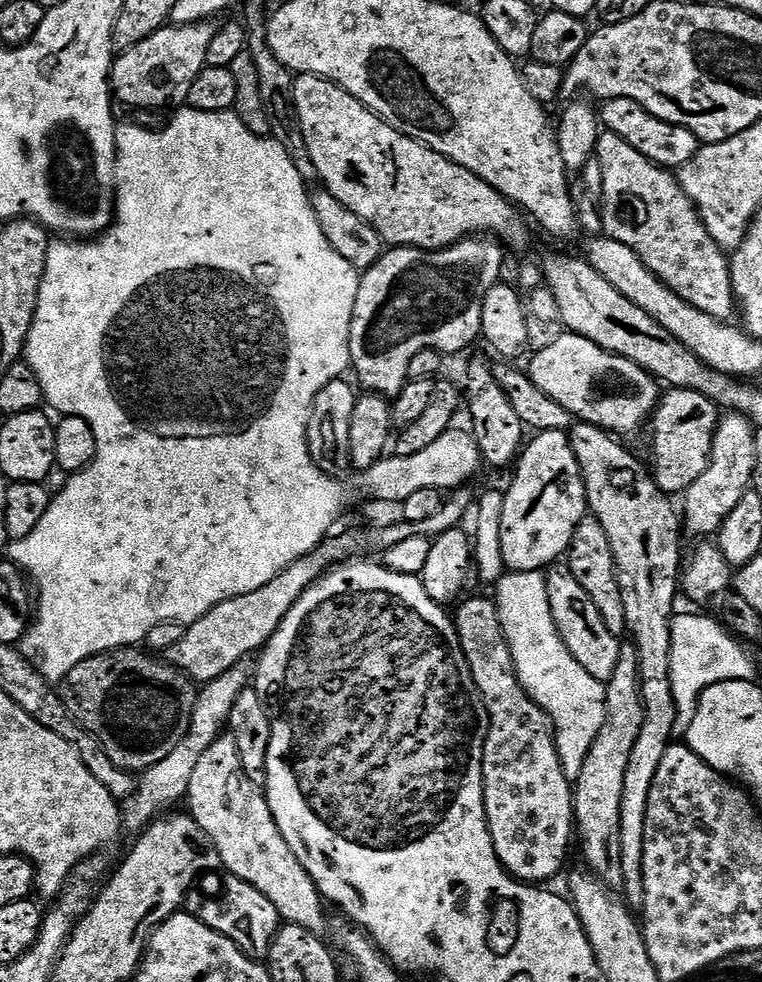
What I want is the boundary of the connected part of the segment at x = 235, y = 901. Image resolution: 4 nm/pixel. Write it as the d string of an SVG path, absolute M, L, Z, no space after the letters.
M235 878L225 881L224 893L206 901L198 909L199 918L206 926L210 926L210 930L230 938L230 942L241 948L245 956L257 962L263 961L274 942L276 932L282 926L278 910L274 902L270 902L270 898L262 894L262 890L254 890L254 886L250 886L246 881Z

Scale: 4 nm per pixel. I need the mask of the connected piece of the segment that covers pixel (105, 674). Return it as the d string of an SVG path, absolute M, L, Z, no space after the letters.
M129 646L91 656L86 662L78 662L62 682L64 704L73 718L101 744L114 766L131 774L147 772L186 738L198 695L197 685L187 674L177 672L173 664L147 651L140 651L144 650Z

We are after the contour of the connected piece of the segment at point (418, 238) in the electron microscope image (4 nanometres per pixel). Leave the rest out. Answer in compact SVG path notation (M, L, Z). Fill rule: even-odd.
M297 75L294 79L294 106L306 146L310 146L310 158L314 158L319 183L324 183L321 185L334 194L346 210L374 226L385 245L439 250L481 234L499 238L509 249L520 248L527 242L525 217L512 201L478 178L478 174L470 174L470 170L458 166L433 148L427 148L425 144L394 130L394 126L375 116L342 86L321 76Z

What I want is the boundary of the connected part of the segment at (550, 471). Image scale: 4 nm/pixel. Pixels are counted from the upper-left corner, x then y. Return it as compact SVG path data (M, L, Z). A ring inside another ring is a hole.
M546 430L532 437L515 465L512 489L503 493L501 550L509 572L538 572L555 565L572 544L578 522L589 515L586 486L569 433Z

